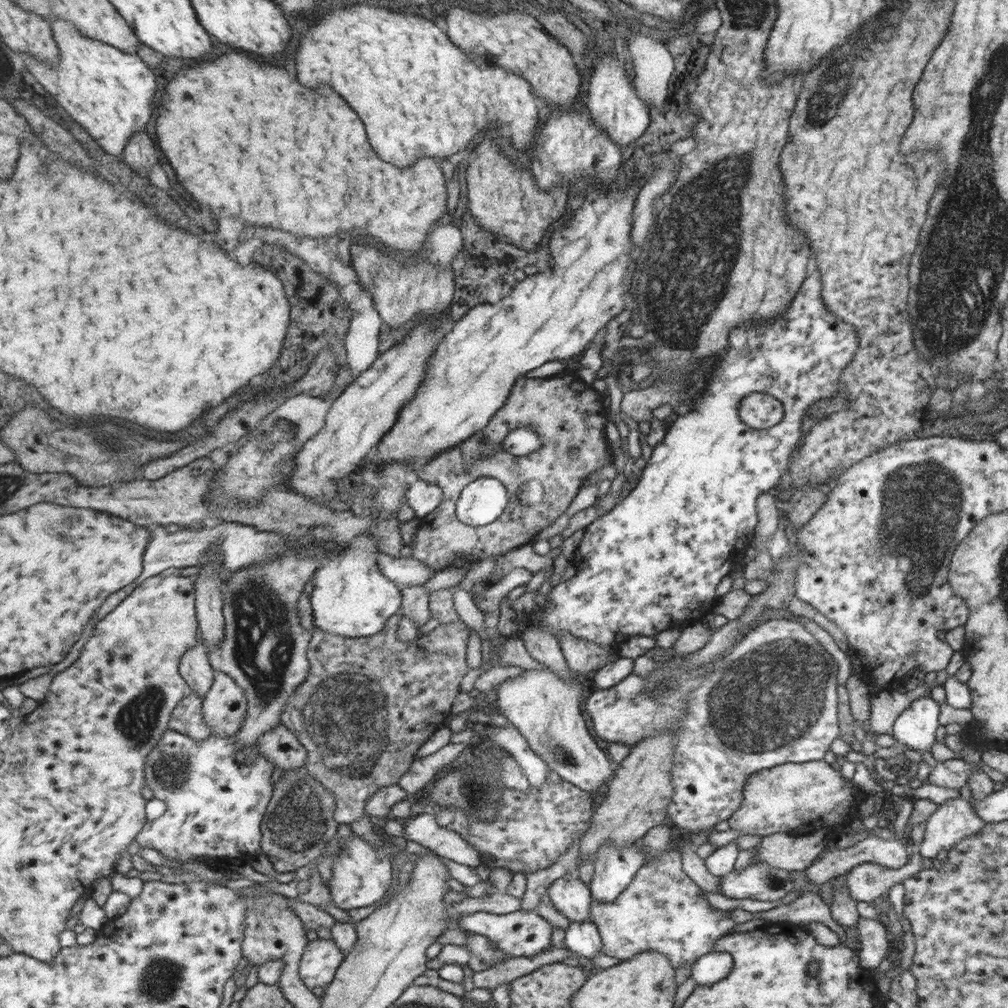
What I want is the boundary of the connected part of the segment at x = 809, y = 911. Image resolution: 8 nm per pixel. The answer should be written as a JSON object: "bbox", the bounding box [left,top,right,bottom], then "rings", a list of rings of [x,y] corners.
{"bbox":[753,891,862,949],"rings":[[[816,891],[795,893],[789,900],[776,908],[753,913],[753,918],[765,919],[769,924],[787,922],[799,925],[820,922],[840,936],[841,944],[854,946],[854,949],[862,948],[859,936],[853,939],[847,938],[845,929],[832,918],[831,907],[822,900]]]}

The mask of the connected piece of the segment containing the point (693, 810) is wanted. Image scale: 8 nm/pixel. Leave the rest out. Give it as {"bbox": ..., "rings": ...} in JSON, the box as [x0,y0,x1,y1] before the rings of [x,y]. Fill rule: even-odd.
{"bbox":[586,618,842,834],"rings":[[[771,618],[764,623],[756,626],[754,630],[750,630],[746,636],[739,639],[726,653],[720,655],[717,659],[713,659],[706,664],[694,666],[694,668],[686,668],[684,659],[690,654],[684,656],[672,656],[669,660],[660,664],[650,677],[642,678],[638,674],[630,674],[620,681],[618,684],[607,688],[598,689],[593,693],[589,693],[586,699],[586,713],[590,714],[590,719],[594,732],[598,734],[600,740],[606,743],[616,742],[617,744],[626,744],[633,748],[642,740],[655,738],[667,732],[667,730],[675,730],[679,732],[674,751],[674,764],[671,776],[675,786],[674,796],[670,806],[666,806],[666,813],[670,813],[670,826],[687,834],[697,832],[710,833],[714,829],[714,825],[722,820],[728,820],[734,813],[741,808],[742,797],[745,796],[745,782],[752,774],[756,774],[758,770],[773,769],[774,766],[786,764],[789,762],[803,763],[816,762],[822,760],[826,762],[826,758],[830,758],[830,751],[833,750],[834,742],[842,732],[842,698],[838,698],[838,658],[834,658],[834,654],[830,650],[820,646],[814,636],[804,628],[802,623],[782,618]]]}

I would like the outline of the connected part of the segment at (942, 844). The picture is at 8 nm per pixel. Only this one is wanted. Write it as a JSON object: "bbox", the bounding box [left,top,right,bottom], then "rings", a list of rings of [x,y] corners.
{"bbox":[916,797,986,859],"rings":[[[962,797],[950,798],[946,802],[939,804],[938,809],[928,817],[924,839],[916,848],[916,853],[922,858],[933,859],[942,850],[949,851],[954,844],[967,836],[978,833],[986,822],[974,813],[972,803]]]}

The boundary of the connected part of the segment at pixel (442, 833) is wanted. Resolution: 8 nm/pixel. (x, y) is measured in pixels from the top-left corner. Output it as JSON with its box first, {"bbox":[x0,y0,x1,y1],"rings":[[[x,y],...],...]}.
{"bbox":[402,813,483,867],"rings":[[[421,813],[402,822],[406,841],[416,842],[458,864],[477,867],[483,858],[458,832],[442,825],[432,813]]]}

